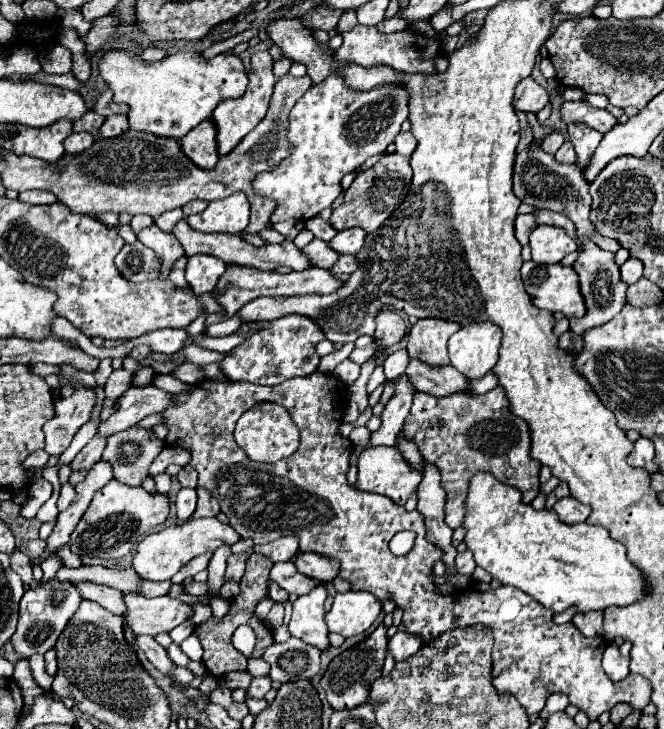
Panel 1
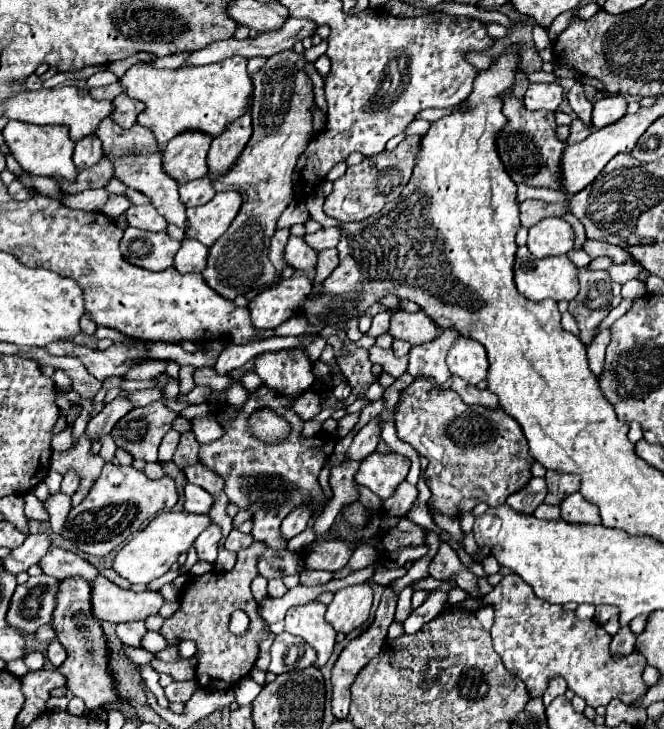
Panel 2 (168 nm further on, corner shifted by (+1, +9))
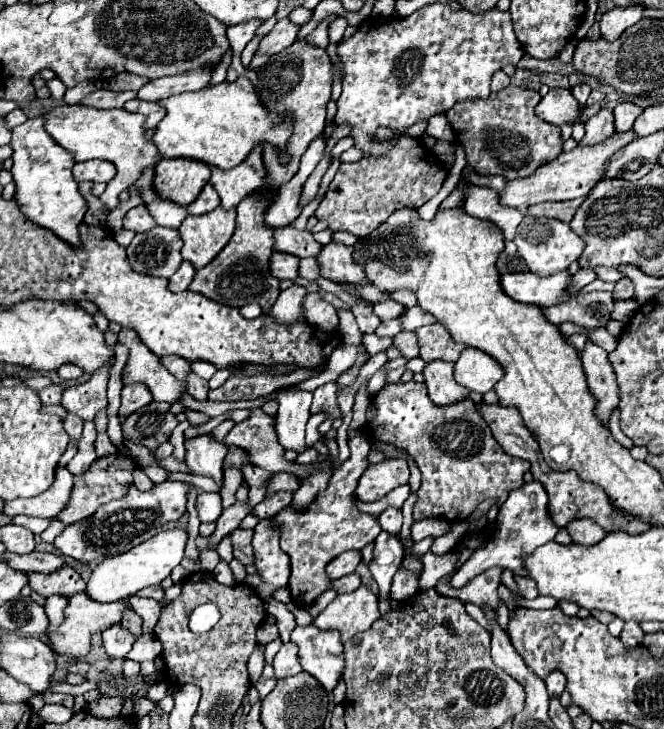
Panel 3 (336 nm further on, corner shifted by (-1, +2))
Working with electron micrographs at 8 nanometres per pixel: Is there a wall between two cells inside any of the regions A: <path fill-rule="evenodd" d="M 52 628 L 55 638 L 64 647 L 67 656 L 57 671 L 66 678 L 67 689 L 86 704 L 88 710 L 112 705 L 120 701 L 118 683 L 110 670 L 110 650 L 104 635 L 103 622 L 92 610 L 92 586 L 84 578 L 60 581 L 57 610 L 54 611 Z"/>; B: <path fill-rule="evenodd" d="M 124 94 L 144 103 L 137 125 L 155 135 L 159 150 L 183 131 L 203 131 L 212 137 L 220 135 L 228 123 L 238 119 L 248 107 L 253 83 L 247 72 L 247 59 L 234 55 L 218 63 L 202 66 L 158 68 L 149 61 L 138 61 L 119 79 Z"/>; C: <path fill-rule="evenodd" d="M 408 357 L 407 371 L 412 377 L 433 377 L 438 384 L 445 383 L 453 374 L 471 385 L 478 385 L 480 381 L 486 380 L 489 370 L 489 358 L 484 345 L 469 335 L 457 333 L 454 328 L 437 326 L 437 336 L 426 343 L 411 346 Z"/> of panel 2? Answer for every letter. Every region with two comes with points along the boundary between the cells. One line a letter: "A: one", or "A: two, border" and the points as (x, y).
A: one
B: one
C: two, border (458, 333), (448, 347), (446, 354), (447, 367), (451, 373)

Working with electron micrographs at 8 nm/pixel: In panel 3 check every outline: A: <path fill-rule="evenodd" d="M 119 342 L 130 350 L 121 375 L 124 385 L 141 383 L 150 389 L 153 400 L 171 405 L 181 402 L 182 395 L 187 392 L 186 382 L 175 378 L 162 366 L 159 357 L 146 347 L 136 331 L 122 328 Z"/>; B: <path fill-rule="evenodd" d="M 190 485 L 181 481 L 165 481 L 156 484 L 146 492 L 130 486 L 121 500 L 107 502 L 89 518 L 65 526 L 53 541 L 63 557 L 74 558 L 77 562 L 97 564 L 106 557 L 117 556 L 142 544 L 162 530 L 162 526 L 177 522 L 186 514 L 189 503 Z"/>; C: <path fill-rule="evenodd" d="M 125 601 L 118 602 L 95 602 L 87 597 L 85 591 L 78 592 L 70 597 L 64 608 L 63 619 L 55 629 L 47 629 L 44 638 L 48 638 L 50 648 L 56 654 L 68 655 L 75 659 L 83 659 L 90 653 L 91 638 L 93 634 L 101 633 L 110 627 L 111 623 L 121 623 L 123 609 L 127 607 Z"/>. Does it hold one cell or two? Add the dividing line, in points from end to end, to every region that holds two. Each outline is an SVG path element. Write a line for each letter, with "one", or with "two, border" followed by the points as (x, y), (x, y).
A: one
B: one
C: one

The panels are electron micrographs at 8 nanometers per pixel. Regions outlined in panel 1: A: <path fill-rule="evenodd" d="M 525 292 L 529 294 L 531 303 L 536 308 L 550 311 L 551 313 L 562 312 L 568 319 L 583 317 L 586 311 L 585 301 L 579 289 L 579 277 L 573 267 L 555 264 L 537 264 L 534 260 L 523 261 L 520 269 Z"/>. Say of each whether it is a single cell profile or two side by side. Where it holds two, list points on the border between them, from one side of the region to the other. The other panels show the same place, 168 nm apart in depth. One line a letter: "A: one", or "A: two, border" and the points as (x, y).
A: one

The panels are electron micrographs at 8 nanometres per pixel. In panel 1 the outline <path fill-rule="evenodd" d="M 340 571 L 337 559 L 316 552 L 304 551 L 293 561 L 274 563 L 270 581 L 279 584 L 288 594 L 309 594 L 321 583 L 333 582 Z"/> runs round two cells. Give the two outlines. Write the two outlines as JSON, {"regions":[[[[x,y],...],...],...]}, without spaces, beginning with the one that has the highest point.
{"regions":[[[[304,551],[298,555],[294,563],[302,574],[322,583],[333,582],[340,571],[340,563],[337,559],[329,559],[316,552]]],[[[293,561],[274,563],[270,572],[270,581],[279,584],[288,594],[297,594],[297,596],[309,594],[322,583],[302,574]]]]}

